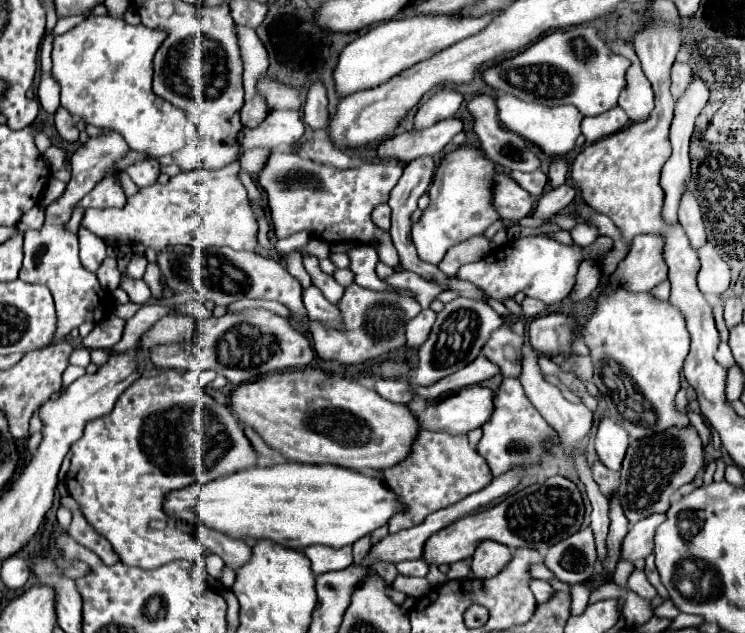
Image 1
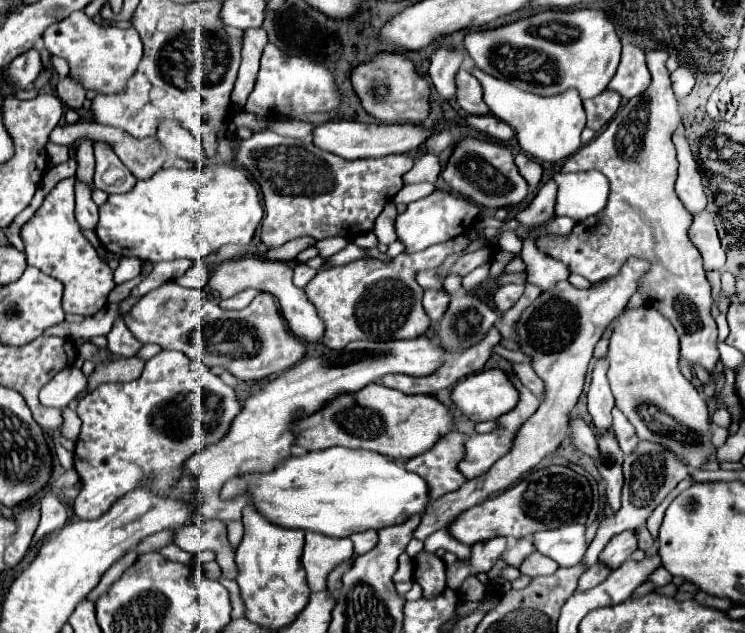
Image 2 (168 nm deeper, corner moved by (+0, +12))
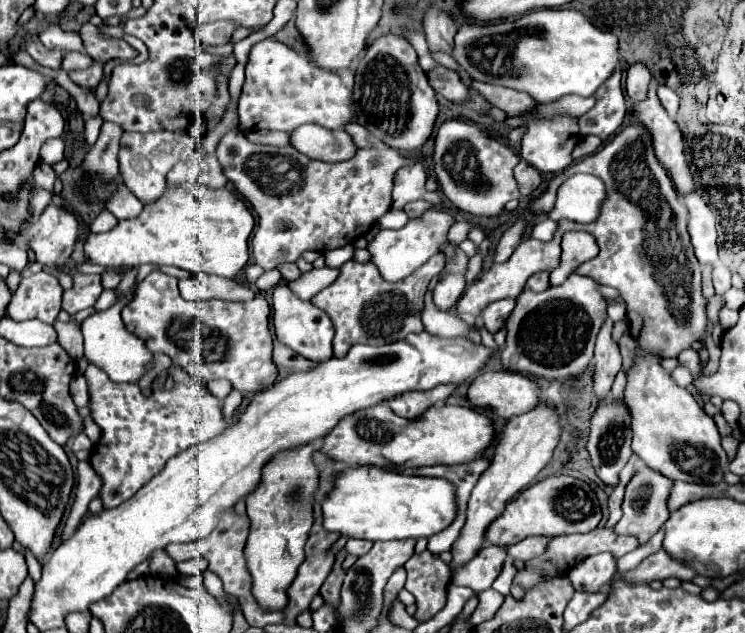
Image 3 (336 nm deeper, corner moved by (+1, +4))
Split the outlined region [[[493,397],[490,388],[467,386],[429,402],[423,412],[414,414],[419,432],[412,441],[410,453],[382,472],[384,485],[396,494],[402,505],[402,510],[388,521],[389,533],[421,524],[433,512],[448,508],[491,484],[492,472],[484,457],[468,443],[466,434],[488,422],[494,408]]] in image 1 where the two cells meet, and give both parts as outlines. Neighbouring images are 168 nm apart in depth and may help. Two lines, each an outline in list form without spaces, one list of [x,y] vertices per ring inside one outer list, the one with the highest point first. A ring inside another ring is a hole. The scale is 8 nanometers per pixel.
[[[480,385],[467,386],[467,388],[439,398],[437,401],[429,402],[423,412],[414,415],[419,429],[452,435],[466,435],[470,430],[482,427],[482,424],[488,422],[494,408],[493,397],[494,393],[490,388]]]
[[[419,429],[404,460],[382,472],[384,485],[396,494],[402,510],[390,517],[389,533],[421,524],[428,515],[448,508],[486,488],[493,479],[486,460],[468,443],[465,434],[452,435]]]

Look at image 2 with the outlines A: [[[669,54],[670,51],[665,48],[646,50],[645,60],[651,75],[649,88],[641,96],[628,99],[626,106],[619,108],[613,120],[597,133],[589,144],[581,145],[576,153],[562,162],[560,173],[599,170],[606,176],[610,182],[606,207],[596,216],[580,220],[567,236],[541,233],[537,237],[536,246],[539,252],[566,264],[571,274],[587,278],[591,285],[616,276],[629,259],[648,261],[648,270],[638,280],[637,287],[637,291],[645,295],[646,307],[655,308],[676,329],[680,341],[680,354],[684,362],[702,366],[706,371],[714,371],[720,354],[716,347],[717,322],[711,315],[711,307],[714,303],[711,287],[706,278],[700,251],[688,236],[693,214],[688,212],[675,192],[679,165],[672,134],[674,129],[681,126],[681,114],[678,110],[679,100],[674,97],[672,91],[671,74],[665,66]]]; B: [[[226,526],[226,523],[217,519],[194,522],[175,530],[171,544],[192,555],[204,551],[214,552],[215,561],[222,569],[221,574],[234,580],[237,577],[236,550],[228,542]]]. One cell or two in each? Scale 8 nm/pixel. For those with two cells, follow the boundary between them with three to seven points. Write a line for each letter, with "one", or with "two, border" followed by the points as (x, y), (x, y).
A: one
B: one

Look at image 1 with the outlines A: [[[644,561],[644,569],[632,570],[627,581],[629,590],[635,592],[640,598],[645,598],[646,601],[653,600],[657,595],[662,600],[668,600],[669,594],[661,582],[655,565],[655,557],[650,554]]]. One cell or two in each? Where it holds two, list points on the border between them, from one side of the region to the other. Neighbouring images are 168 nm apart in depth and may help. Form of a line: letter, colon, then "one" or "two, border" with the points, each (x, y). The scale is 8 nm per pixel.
A: two, border (644, 569), (647, 581), (657, 594)

